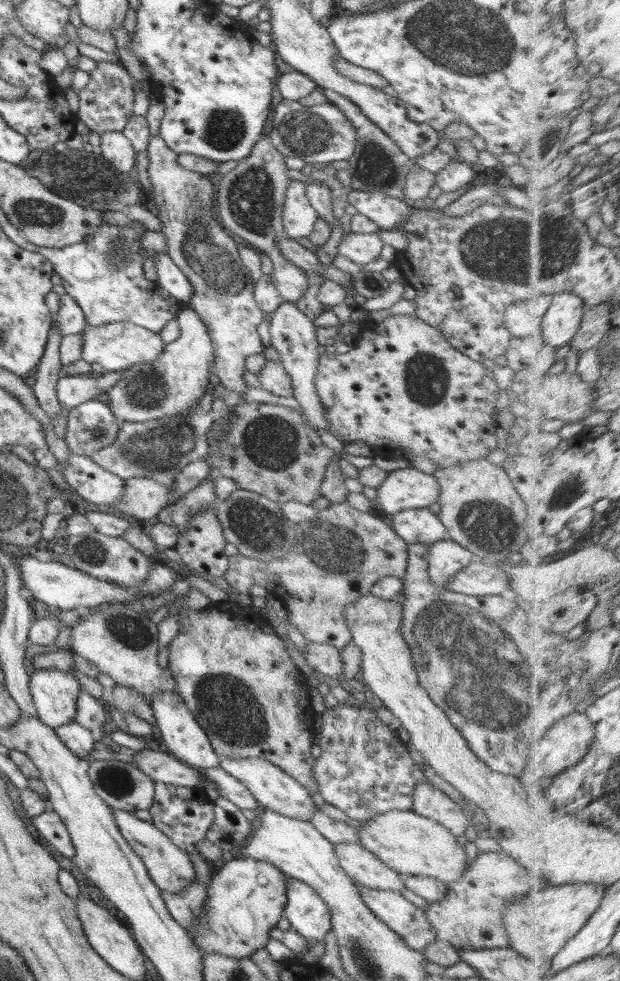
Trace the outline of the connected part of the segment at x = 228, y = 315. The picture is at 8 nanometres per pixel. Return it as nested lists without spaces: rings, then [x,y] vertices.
[[[150,134],[147,151],[152,193],[147,193],[146,204],[153,204],[158,213],[165,253],[184,272],[194,288],[188,305],[198,314],[200,321],[203,321],[212,340],[214,365],[211,371],[225,387],[226,397],[223,399],[228,412],[232,412],[236,403],[244,400],[243,393],[247,390],[248,384],[244,380],[246,357],[263,353],[266,349],[257,327],[267,316],[256,304],[255,282],[250,271],[241,262],[237,243],[217,219],[216,178],[182,167],[176,161],[178,154],[166,146],[159,134]]]

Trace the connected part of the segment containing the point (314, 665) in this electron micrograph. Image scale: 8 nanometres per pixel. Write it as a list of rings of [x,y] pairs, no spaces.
[[[306,641],[303,651],[304,660],[312,670],[331,676],[339,680],[342,673],[342,662],[339,656],[339,649],[329,644]]]

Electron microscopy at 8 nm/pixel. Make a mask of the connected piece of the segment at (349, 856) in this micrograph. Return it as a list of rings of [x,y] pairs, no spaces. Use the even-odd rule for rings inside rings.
[[[338,843],[334,845],[334,852],[340,866],[354,882],[383,891],[407,892],[401,875],[361,844]]]

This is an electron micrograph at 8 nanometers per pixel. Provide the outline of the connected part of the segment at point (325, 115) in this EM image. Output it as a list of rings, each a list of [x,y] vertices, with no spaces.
[[[283,99],[277,104],[269,136],[274,148],[284,157],[296,156],[306,163],[323,166],[334,160],[350,159],[358,139],[354,124],[334,104],[326,102],[309,107],[300,101],[288,99]]]

